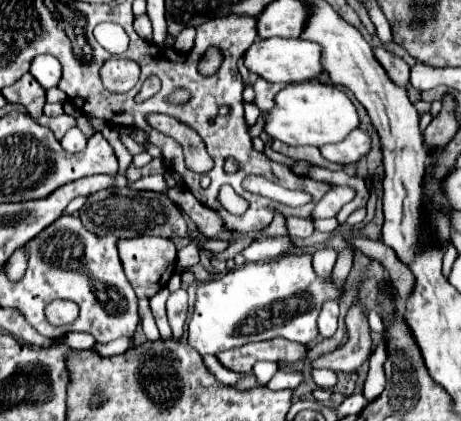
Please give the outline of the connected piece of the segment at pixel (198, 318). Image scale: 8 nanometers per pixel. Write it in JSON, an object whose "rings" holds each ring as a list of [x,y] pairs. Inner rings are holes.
{"rings":[[[286,253],[266,263],[244,263],[220,279],[202,283],[196,291],[194,313],[188,325],[188,345],[200,355],[240,347],[252,341],[284,337],[298,343],[310,343],[318,337],[316,319],[326,301],[340,303],[346,283],[336,285],[332,277],[318,277],[312,267],[312,255]]]}

